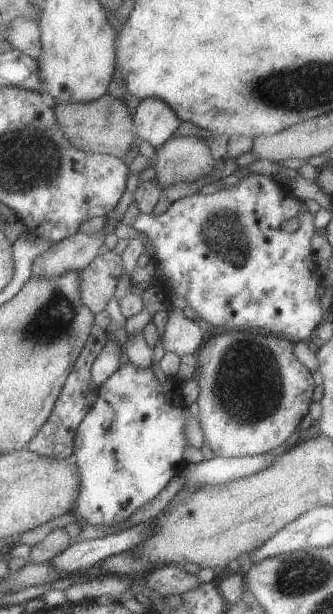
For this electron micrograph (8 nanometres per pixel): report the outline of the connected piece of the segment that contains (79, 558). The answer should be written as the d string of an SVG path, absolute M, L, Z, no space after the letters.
M157 519L146 521L122 532L110 534L104 538L73 543L50 563L54 569L66 574L86 572L98 565L103 559L128 552L153 532Z

